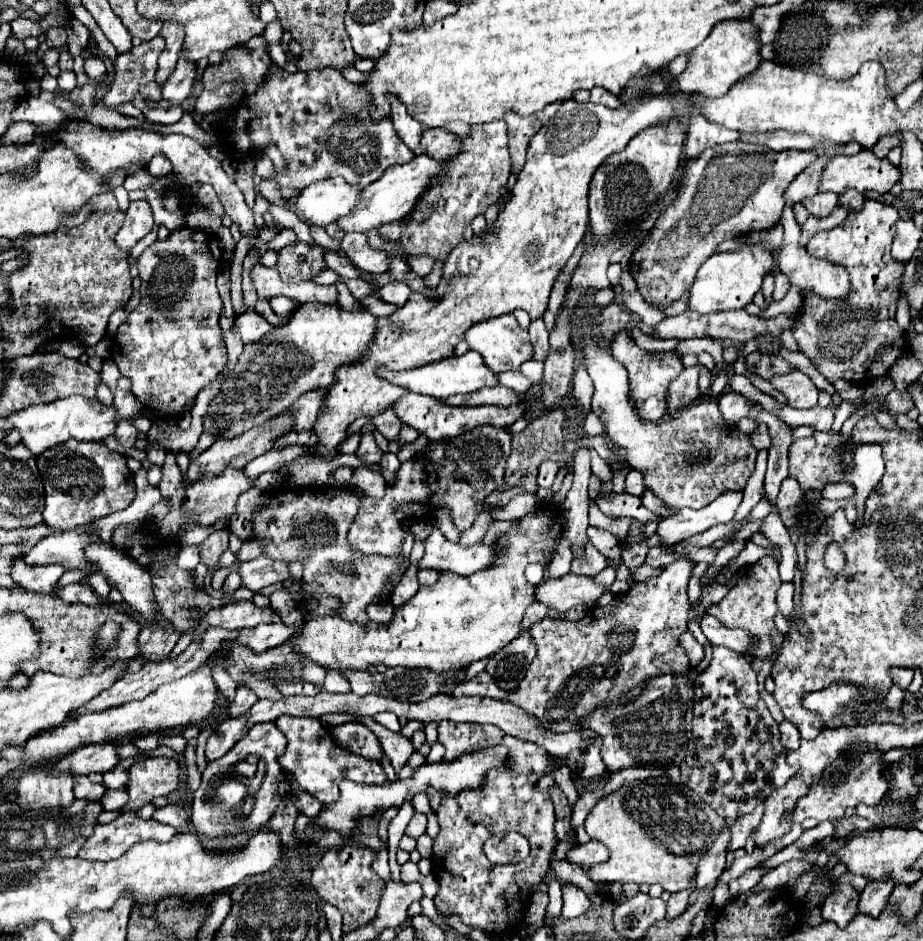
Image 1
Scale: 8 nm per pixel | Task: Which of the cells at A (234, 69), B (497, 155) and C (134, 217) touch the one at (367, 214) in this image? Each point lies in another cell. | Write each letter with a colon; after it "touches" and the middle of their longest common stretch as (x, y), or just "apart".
A: touches (386, 169)
B: touches (424, 191)
C: apart

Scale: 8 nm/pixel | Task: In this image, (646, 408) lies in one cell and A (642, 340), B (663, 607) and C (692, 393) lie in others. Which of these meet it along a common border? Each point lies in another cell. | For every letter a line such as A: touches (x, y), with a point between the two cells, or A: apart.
A: touches (637, 344)
B: apart
C: touches (668, 389)

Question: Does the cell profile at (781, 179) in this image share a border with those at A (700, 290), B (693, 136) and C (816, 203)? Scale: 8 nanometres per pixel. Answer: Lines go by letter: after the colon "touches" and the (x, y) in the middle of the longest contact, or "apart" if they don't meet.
A: touches (697, 270)
B: touches (701, 152)
C: apart

